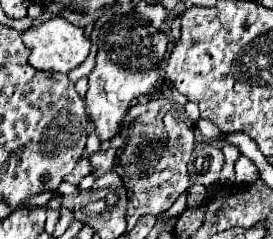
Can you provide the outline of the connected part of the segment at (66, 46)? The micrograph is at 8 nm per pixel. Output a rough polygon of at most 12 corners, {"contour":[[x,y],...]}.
{"contour":[[66,18],[22,34],[36,70],[70,72],[90,40]]}

